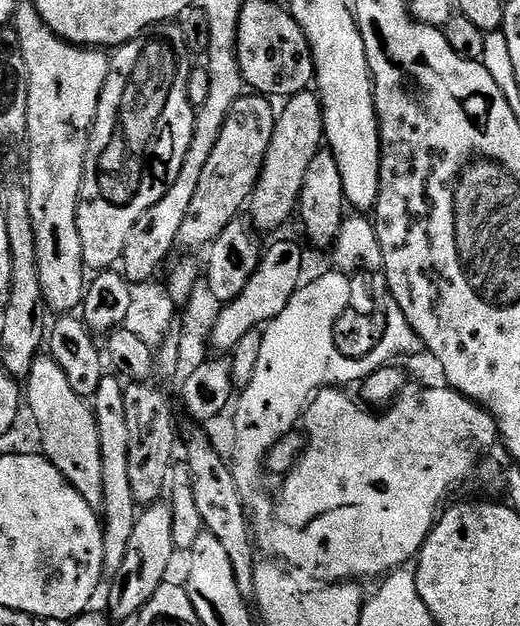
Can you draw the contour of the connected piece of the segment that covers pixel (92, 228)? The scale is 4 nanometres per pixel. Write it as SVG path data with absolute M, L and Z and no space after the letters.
M161 24L133 42L126 42L111 55L108 75L98 100L96 119L88 137L84 179L76 209L78 232L82 236L85 267L92 272L108 272L121 261L130 228L138 224L146 208L154 208L178 180L190 140L194 136L196 110L186 96L190 55L184 46L179 25Z

